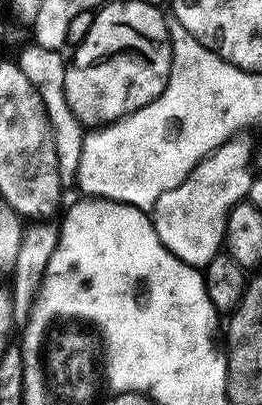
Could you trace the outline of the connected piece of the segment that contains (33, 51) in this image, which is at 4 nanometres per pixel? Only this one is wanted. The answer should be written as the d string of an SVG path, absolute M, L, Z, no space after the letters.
M29 44L18 57L18 65L26 80L34 84L38 96L42 96L42 104L48 113L48 119L52 122L54 132L54 144L58 152L58 172L60 173L61 187L68 188L76 182L76 173L80 167L80 157L84 147L85 127L81 126L80 121L70 112L70 104L66 100L64 91L64 71L66 69L65 55L59 50L42 48L35 44Z

